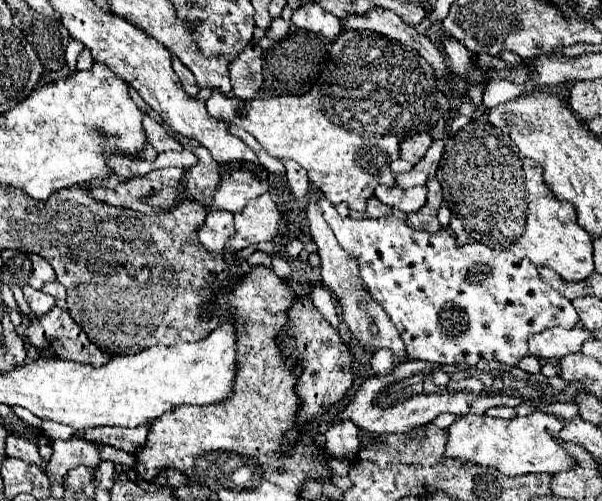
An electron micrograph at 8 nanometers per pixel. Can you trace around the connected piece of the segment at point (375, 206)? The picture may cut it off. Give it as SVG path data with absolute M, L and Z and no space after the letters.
M371 197L371 199L369 199L369 205L367 205L367 211L365 211L361 217L379 219L379 217L385 217L385 215L389 215L389 213L391 213L391 209L389 209L385 203L377 201L377 197Z

